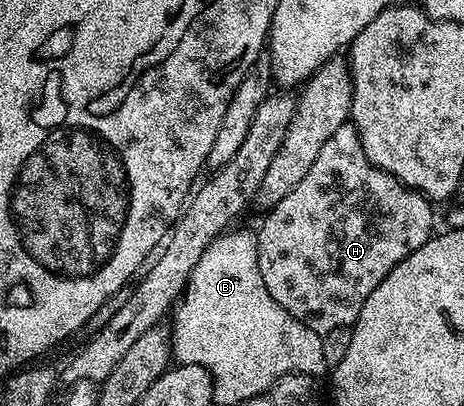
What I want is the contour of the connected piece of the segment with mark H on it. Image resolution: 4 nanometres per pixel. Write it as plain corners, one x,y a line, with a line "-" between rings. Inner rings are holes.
347,122
328,138
304,179
265,213
266,221
256,232
264,286
268,286
268,294
272,294
292,318
304,322
304,326
314,332
325,334
337,328
350,328
356,318
360,318
368,294
372,294
408,254
420,250
420,246
435,235
434,208
421,192
401,184
391,172
376,168
368,154
364,154
360,134

